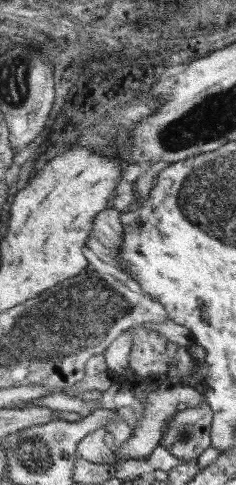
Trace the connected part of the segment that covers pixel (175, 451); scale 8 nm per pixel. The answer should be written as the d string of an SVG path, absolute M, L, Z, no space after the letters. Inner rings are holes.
M190 371L192 375L184 380L198 393L202 394L202 403L198 407L187 407L177 412L170 419L169 426L163 432L162 445L176 458L190 462L196 460L213 443L211 429L215 413L208 403L205 394L208 386L198 371Z

